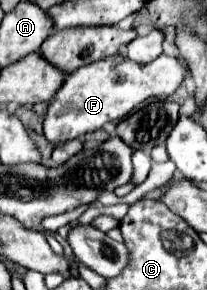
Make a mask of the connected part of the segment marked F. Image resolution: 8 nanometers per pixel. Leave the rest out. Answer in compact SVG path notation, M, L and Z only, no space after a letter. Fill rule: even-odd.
M152 31L146 37L134 39L126 47L126 53L124 53L126 57L112 55L108 59L96 61L94 65L86 65L70 73L62 89L50 101L48 113L44 117L46 139L52 143L64 143L64 141L76 139L80 135L102 129L108 121L120 121L122 117L128 117L136 105L140 105L150 97L154 99L170 97L182 85L186 75L190 75L190 69L182 57L176 59L176 57L160 55L162 43L164 43L164 33Z

